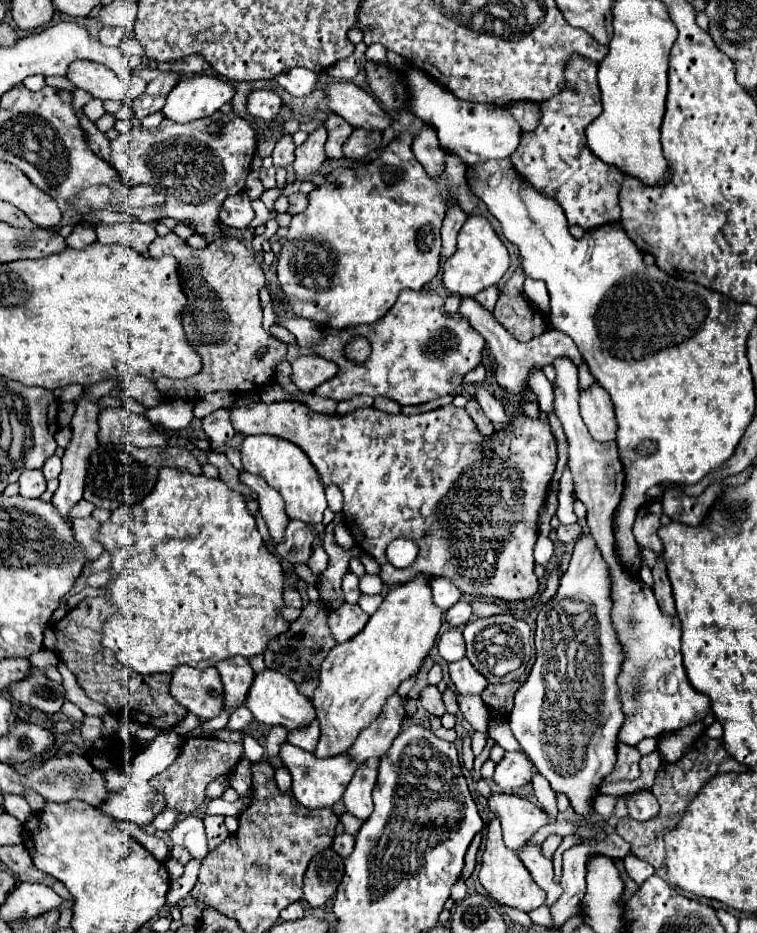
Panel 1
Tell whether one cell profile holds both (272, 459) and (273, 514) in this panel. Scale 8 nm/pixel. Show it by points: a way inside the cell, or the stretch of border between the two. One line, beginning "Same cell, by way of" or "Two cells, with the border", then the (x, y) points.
Two cells, with the border (246, 472), (263, 477), (270, 487), (273, 487), (282, 495), (285, 501), (286, 515), (291, 520)

